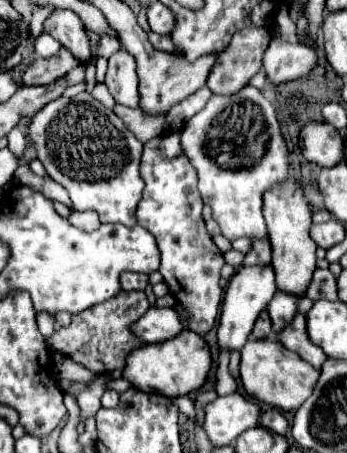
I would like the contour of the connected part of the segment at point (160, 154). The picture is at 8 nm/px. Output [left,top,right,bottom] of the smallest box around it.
[136,132,224,334]

